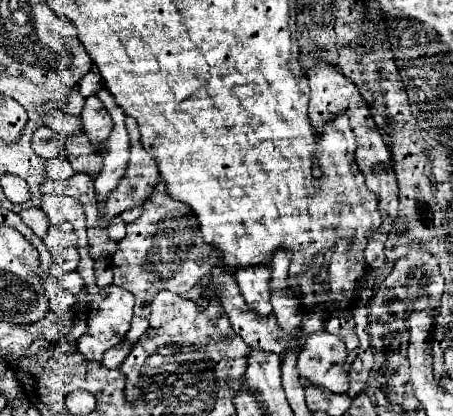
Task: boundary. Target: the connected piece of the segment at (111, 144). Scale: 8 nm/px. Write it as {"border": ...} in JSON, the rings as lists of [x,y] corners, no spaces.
{"border":[[[101,87],[97,91],[97,97],[103,101],[103,105],[107,107],[107,111],[113,117],[113,129],[111,129],[109,137],[105,139],[107,151],[99,151],[99,155],[103,159],[103,169],[99,171],[101,175],[97,175],[97,179],[95,179],[97,199],[105,201],[107,193],[115,189],[117,181],[125,173],[125,165],[129,163],[129,135],[125,129],[125,113],[113,103],[113,95]]]}

